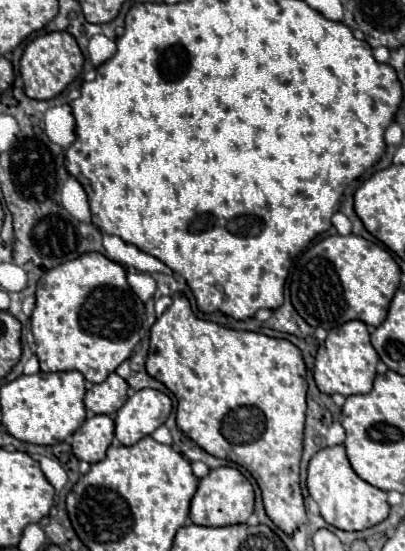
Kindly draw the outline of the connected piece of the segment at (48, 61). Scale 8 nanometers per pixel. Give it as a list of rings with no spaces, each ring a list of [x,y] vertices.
[[[49,32],[25,48],[19,60],[19,72],[23,78],[23,90],[29,98],[35,100],[51,100],[55,98],[69,82],[73,82],[83,68],[83,54],[69,32]]]

